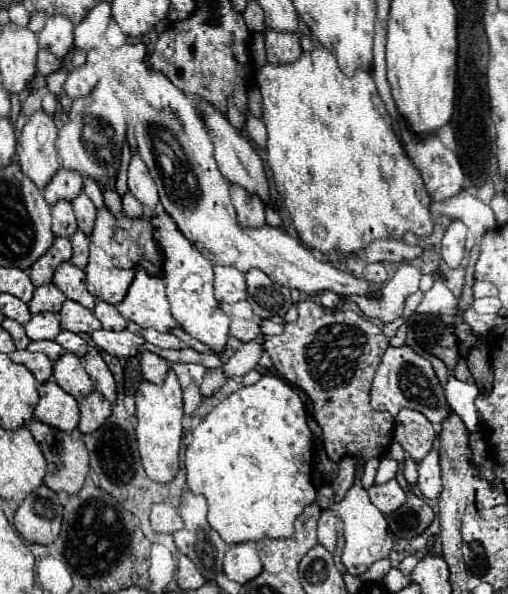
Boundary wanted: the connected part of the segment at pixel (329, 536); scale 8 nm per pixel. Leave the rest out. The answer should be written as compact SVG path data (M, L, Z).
M323 509L321 511L321 519L319 519L319 543L327 551L335 551L337 531L335 531L335 513L331 509Z

